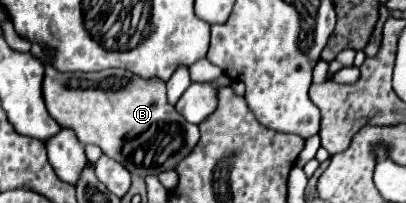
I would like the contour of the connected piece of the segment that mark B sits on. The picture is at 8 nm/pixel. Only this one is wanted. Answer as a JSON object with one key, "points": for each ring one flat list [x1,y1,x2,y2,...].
{"points":[[32,46,32,54,44,62,44,86,42,94,46,100,46,108,50,116,66,128,72,128,80,140,80,144,96,144,102,152,114,160,118,160,130,174,138,176,158,176,166,170,174,170,180,160,184,160,198,144,200,132,196,124,186,122,176,108,166,98,166,82,160,78,140,78,124,68,108,68,102,72,60,72,54,66,48,66,40,46]]}

